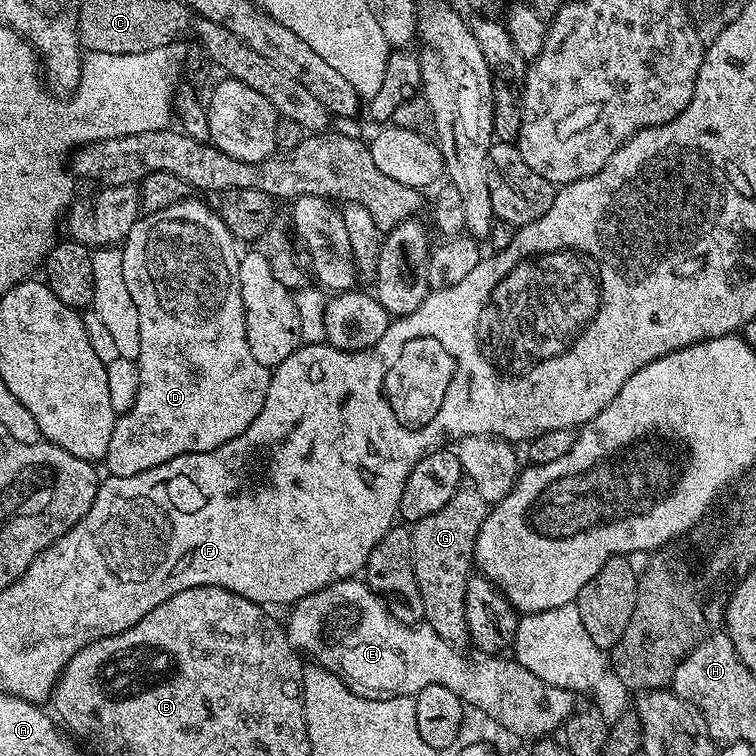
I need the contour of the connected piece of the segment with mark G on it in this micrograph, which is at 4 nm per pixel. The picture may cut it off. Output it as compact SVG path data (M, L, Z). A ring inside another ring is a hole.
M461 483L459 489L446 506L426 518L415 521L412 530L412 565L418 582L418 590L422 594L422 610L424 611L423 623L429 624L446 642L455 648L463 649L469 643L468 627L466 626L466 582L474 572L474 557L476 554L476 539L482 528L482 522L487 518L490 506L482 494L472 483Z

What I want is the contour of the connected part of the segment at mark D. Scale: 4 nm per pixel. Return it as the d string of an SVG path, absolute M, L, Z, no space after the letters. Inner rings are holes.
M189 198L187 200L180 200L174 206L166 206L166 210L158 210L157 212L149 212L141 215L137 219L136 224L130 230L130 234L126 237L120 248L122 254L122 275L126 278L126 286L130 289L130 298L134 298L134 306L138 306L138 334L140 335L140 353L135 360L139 370L138 394L137 400L130 407L126 413L117 415L116 425L114 426L114 434L110 434L110 450L104 456L102 464L103 467L108 467L106 470L108 476L129 476L130 474L142 474L142 470L150 470L154 466L162 466L162 462L170 462L170 458L178 458L182 454L190 454L191 452L205 452L206 450L214 450L218 446L222 446L222 442L230 442L230 438L238 438L238 434L242 434L246 430L246 426L250 426L250 422L254 422L254 418L258 418L258 414L262 410L262 406L266 402L266 390L270 390L271 371L262 366L262 362L258 362L258 358L254 358L254 354L250 354L250 342L246 338L246 314L242 306L242 290L238 282L238 266L240 265L240 257L242 255L241 249L236 249L238 242L230 234L228 227L222 222L219 211L207 208L200 200Z

